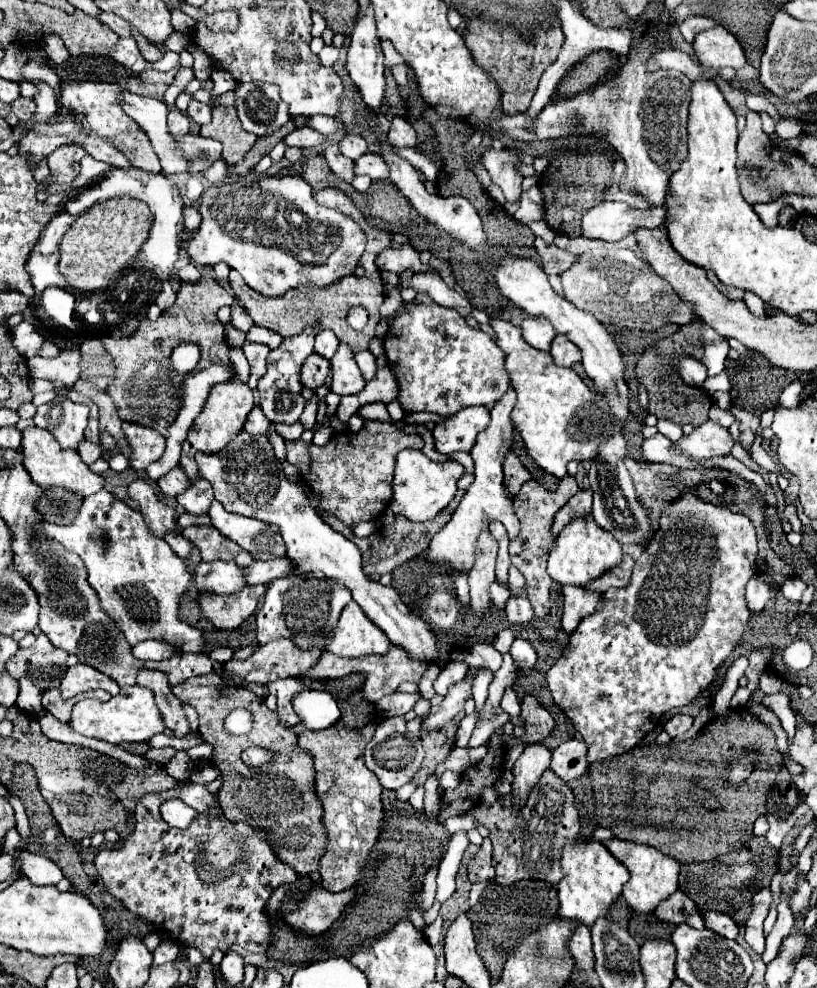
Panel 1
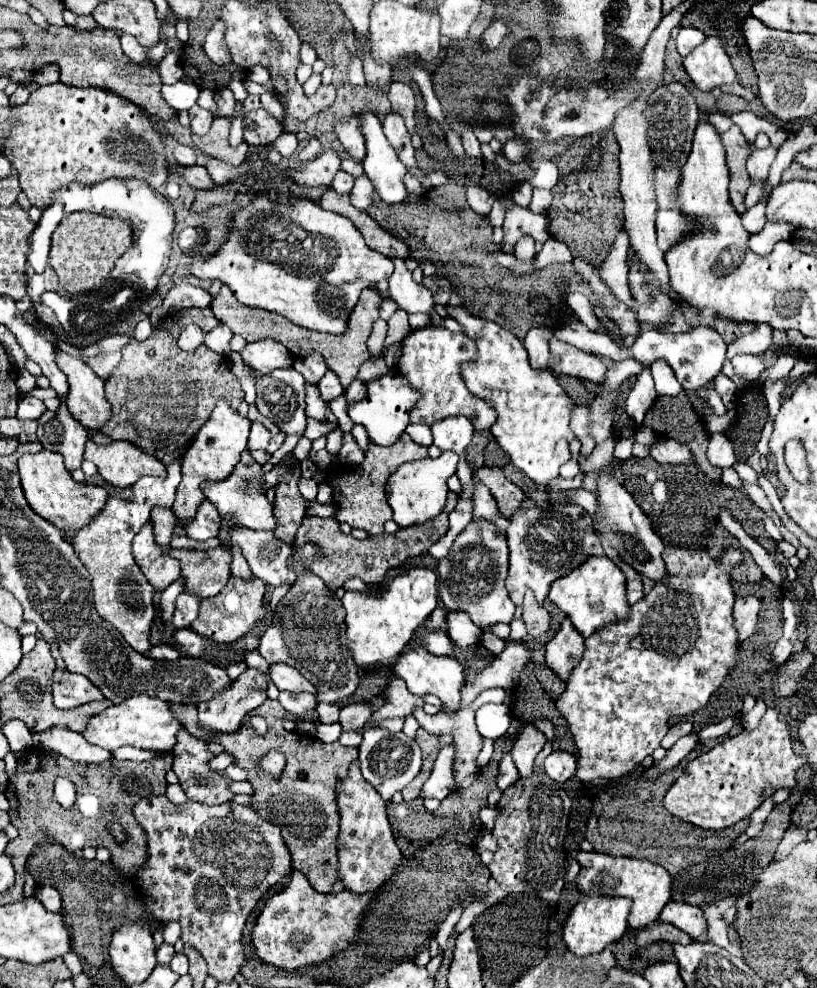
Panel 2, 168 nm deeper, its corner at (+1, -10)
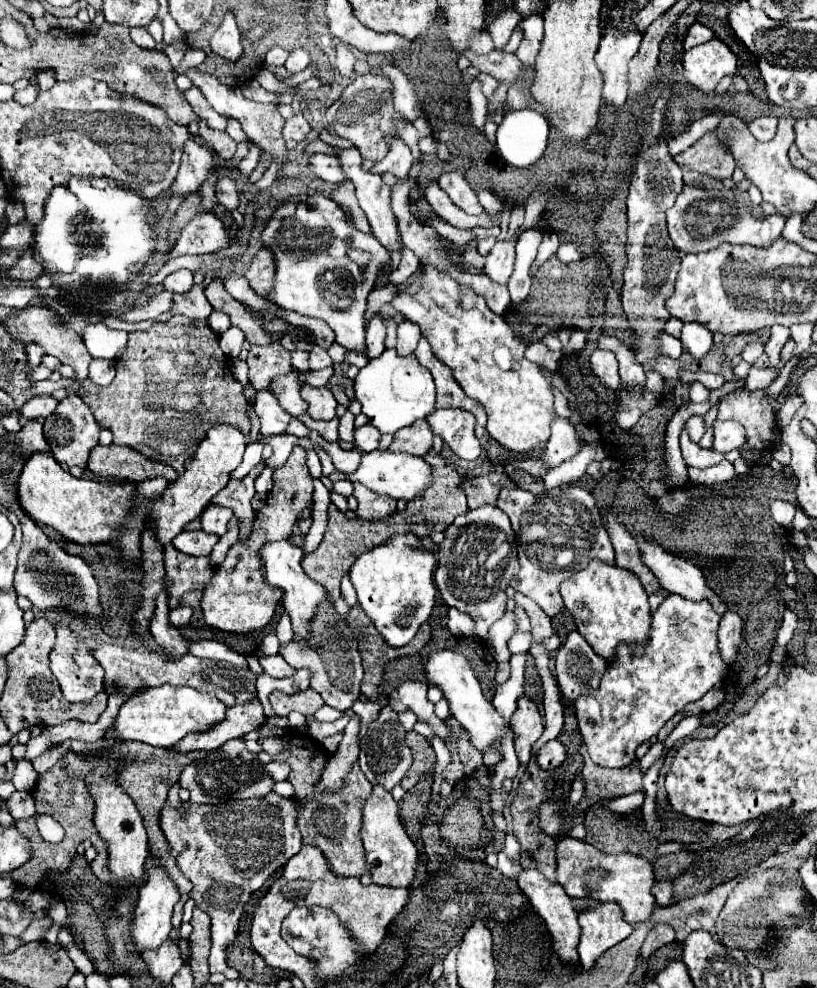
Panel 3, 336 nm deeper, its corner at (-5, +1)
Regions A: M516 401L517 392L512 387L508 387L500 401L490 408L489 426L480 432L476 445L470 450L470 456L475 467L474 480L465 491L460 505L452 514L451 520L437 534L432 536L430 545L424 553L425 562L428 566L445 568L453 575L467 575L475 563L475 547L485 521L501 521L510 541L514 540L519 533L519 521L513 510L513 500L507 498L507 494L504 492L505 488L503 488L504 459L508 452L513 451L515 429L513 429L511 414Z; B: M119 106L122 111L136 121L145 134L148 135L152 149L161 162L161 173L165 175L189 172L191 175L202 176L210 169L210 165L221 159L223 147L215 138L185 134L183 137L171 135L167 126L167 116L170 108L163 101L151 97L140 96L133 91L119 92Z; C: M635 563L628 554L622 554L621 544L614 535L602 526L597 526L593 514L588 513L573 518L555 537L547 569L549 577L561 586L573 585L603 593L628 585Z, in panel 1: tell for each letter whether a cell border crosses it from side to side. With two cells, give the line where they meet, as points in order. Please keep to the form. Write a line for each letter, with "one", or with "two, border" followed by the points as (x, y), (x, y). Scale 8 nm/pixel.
A: one
B: two, border (174, 136), (172, 138), (173, 142), (187, 159), (187, 170)
C: two, border (623, 554), (617, 565), (602, 573), (585, 587)

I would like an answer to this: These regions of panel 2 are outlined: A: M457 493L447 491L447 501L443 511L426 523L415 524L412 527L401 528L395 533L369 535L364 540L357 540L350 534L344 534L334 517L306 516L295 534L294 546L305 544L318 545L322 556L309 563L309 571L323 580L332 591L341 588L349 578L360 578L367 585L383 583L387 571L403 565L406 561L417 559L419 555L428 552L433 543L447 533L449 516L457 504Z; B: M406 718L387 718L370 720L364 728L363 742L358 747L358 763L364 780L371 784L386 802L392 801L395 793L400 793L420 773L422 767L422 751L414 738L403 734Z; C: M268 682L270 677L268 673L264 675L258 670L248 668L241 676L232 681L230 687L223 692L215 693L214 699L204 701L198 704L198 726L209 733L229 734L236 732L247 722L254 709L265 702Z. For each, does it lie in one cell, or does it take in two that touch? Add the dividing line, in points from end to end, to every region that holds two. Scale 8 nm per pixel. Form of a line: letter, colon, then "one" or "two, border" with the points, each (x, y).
A: one
B: two, border (368, 726), (378, 726), (390, 731), (401, 731)
C: one

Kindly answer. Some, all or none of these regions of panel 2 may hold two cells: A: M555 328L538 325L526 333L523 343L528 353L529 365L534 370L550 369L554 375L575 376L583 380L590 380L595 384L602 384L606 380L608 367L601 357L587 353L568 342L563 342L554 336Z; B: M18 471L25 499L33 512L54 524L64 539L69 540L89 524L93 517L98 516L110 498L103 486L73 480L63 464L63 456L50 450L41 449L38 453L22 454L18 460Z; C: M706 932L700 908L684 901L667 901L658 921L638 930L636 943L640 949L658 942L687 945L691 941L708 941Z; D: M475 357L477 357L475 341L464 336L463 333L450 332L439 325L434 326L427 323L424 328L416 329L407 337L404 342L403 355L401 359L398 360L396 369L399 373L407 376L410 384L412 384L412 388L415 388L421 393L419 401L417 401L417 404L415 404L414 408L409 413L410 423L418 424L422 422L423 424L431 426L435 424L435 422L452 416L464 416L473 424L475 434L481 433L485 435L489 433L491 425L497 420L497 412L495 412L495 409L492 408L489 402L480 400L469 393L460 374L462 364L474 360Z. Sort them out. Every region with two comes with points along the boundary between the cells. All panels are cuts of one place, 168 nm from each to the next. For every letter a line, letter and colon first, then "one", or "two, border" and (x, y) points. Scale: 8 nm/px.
A: two, border (553, 336), (548, 340), (549, 357), (547, 362), (549, 368)
B: one
C: two, border (658, 921), (667, 922), (678, 927), (692, 940)
D: one

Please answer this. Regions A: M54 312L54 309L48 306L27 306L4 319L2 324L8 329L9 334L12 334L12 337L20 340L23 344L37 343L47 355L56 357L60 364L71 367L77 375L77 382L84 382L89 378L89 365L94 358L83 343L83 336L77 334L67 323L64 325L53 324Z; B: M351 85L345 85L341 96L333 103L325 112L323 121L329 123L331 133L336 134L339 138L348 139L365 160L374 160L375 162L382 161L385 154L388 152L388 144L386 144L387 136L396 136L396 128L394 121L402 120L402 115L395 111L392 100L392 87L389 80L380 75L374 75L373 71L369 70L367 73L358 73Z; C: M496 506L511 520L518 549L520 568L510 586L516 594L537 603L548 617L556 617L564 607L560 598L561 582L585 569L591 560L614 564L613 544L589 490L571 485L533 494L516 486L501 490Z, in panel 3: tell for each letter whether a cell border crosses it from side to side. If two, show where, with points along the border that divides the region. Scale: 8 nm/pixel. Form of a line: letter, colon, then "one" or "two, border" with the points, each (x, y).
A: one
B: one
C: one

